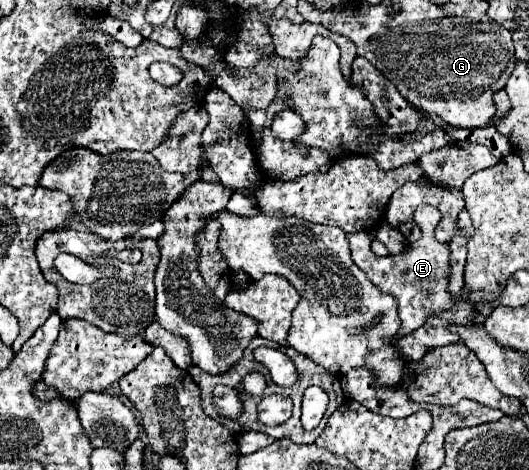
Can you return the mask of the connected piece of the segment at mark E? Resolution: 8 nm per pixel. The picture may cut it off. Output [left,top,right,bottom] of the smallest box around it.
[347,231,469,345]

